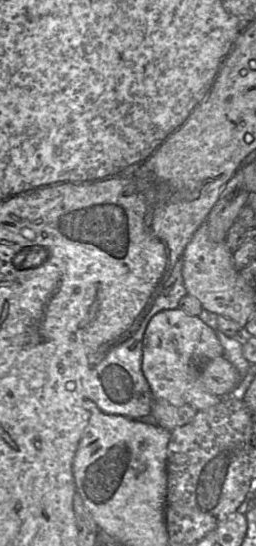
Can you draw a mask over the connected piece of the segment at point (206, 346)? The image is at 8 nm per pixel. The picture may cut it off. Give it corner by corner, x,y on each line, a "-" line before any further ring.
178,308
166,309
155,314
146,329
143,345
142,371
150,385
154,398
165,400
177,407
190,405
197,411
202,411
218,404
223,397
212,395
203,389
200,379
201,367
205,362
223,356
223,353
223,347
215,331
198,316
191,316

